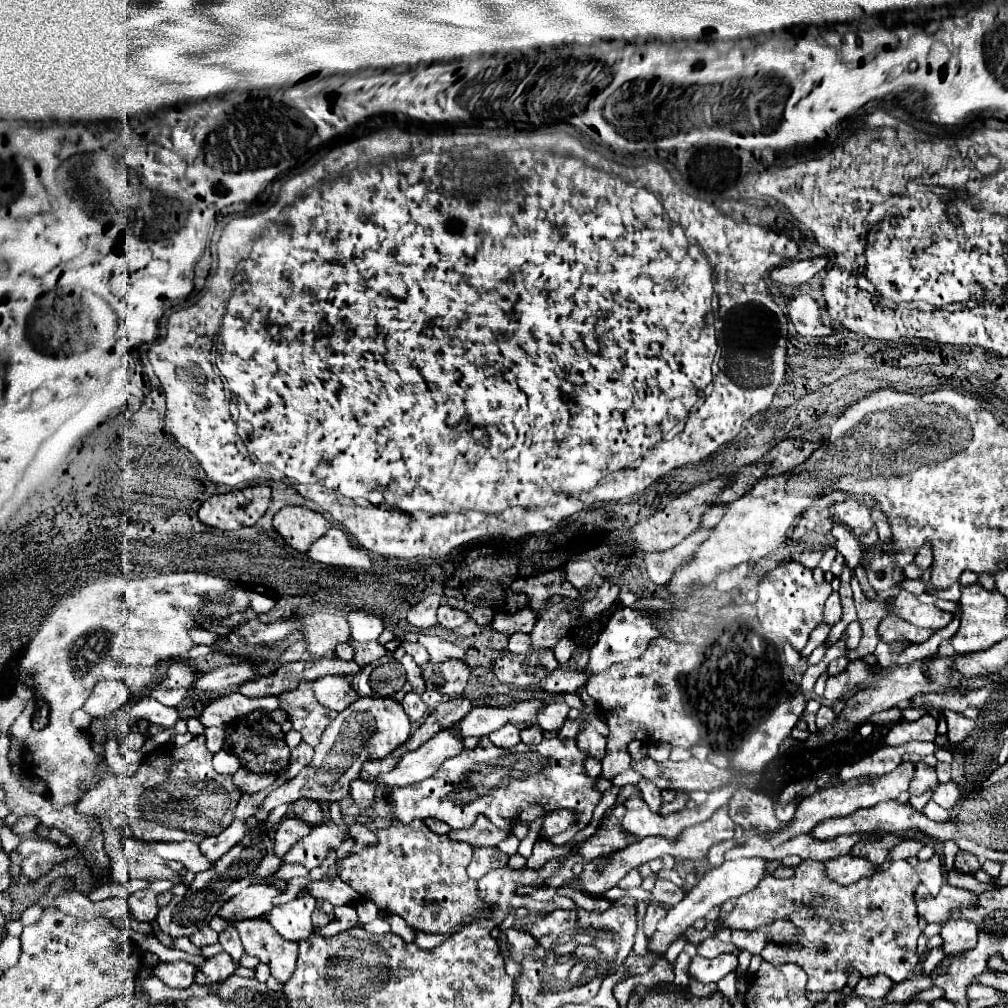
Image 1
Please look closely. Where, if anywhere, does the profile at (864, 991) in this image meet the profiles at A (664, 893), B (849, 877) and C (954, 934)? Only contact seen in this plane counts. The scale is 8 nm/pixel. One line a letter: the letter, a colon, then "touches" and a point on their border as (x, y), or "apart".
A: apart
B: apart
C: apart

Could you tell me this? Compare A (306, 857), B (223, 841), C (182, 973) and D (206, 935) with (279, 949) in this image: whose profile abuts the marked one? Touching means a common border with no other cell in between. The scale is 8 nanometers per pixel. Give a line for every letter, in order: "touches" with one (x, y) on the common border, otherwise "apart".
A: apart
B: apart
C: apart
D: apart

